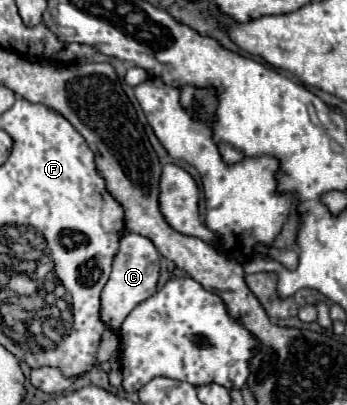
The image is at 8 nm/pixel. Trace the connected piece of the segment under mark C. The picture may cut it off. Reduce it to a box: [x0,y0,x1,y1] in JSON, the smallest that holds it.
[101,234,159,330]

